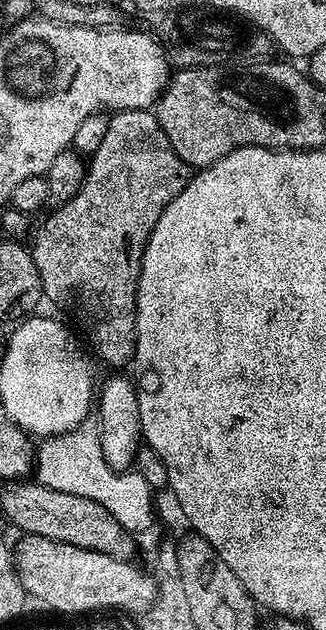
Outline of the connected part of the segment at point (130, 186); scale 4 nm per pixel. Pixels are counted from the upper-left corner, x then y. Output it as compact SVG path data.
M139 108L138 110L116 112L108 121L106 134L102 134L102 142L98 146L98 150L91 153L90 159L87 161L84 181L78 194L74 194L74 198L70 198L70 202L66 202L61 208L48 214L52 216L45 218L44 225L36 232L36 241L30 244L32 257L38 266L38 274L42 278L44 296L47 299L52 299L58 307L65 308L80 323L80 328L88 335L93 350L108 364L127 365L131 361L132 355L136 353L136 295L138 294L138 278L146 242L150 238L158 218L162 218L162 210L166 210L166 206L170 206L170 202L174 202L174 198L178 198L178 194L182 194L182 190L188 185L193 175L193 169L176 153L174 146L170 146L170 138L166 138L166 134L161 130L160 123L156 120L155 111Z

